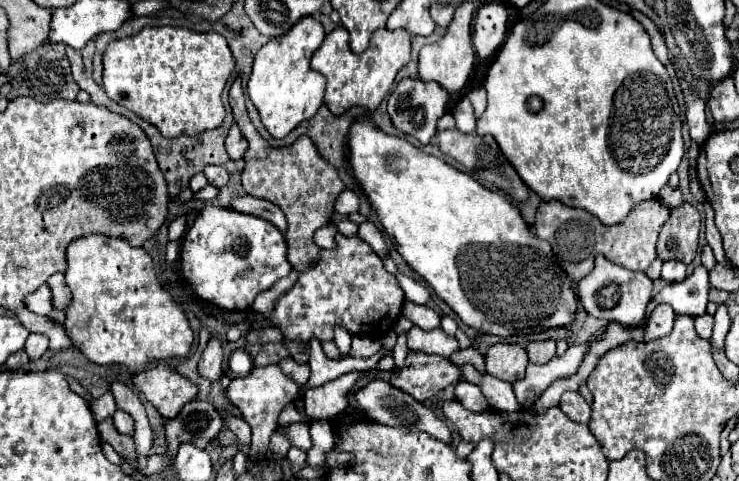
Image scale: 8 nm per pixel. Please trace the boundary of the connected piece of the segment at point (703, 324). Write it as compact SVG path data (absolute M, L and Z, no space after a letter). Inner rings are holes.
M704 313L704 315L700 315L700 317L694 319L694 329L704 339L712 337L712 327L714 327L714 317L708 315L708 313Z

